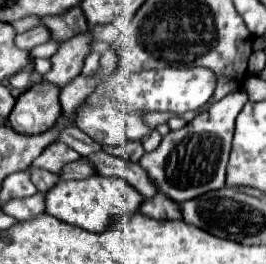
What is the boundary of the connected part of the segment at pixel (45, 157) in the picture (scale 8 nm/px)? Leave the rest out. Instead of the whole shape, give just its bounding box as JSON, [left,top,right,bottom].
[33,142,81,174]

